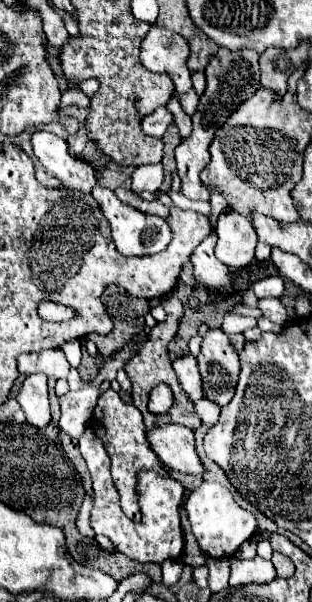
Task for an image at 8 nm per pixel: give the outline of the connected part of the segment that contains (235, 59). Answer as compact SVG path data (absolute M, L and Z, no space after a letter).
M220 48L216 56L210 58L204 74L206 74L206 90L200 96L198 108L192 116L192 134L182 140L182 144L176 146L176 162L178 162L178 176L182 180L182 194L192 198L192 200L210 200L210 194L202 188L200 182L200 172L206 168L206 164L210 162L210 142L214 140L216 130L226 122L226 118L230 118L230 112L236 110L236 106L240 106L242 102L246 102L246 98L250 98L250 94L254 94L254 90L260 88L258 82L258 52L256 50L226 50Z

